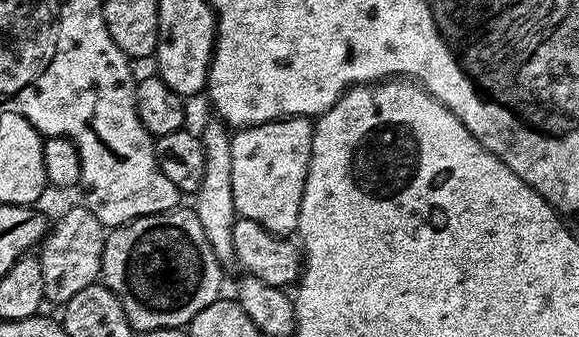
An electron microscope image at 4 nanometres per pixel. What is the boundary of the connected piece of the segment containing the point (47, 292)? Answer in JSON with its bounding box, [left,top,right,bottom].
[38,203,106,307]

